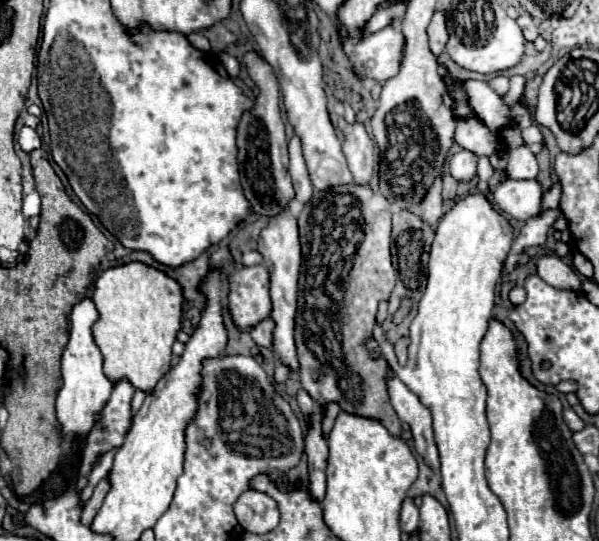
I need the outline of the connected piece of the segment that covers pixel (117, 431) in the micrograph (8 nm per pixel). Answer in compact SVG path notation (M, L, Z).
M118 381L112 389L110 401L102 409L100 421L88 437L88 445L84 449L84 461L80 469L78 489L82 491L88 483L88 475L94 467L94 461L104 455L112 447L120 447L124 435L130 429L130 399L134 395L134 387L126 381Z

